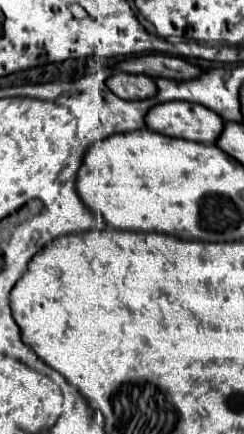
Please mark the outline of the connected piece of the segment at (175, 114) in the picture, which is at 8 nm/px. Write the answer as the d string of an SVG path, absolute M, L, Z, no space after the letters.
M162 102L150 108L144 122L148 130L194 142L216 142L224 128L216 112L186 102Z

